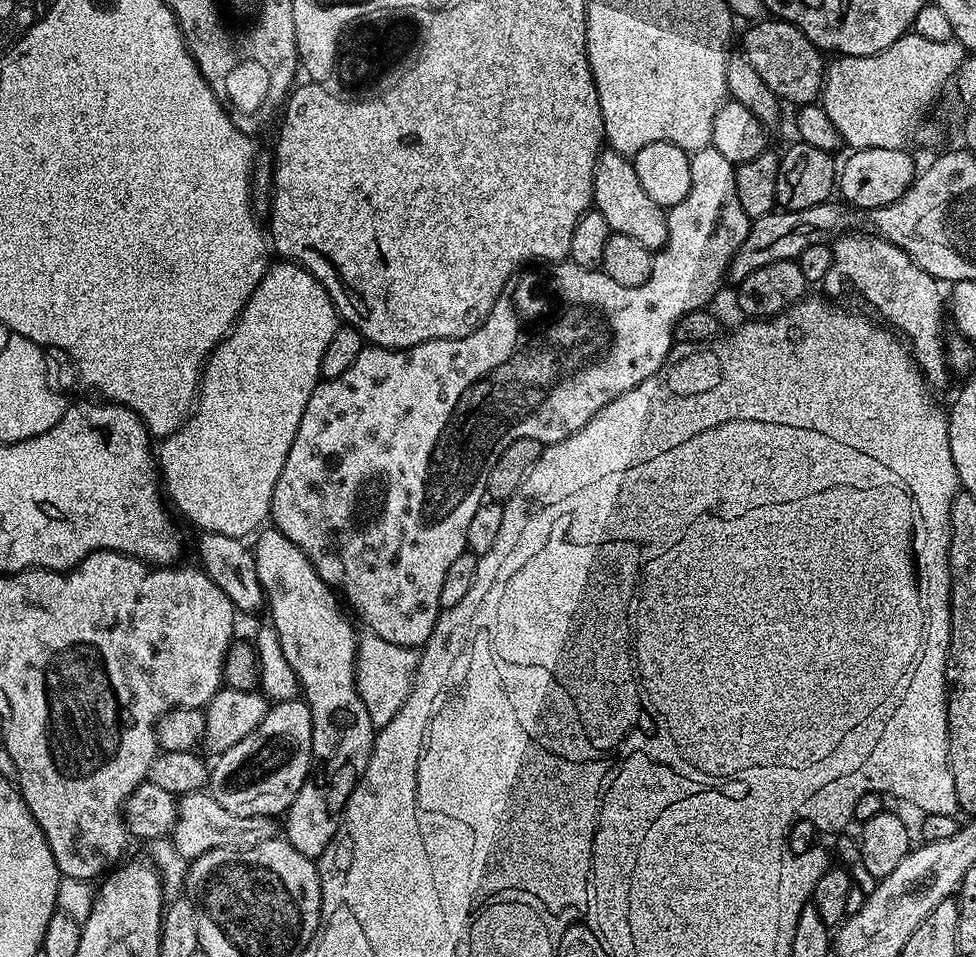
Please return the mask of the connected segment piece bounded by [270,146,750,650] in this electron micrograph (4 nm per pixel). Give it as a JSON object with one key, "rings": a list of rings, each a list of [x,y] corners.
{"rings":[[[711,146],[691,153],[690,194],[686,194],[686,198],[682,198],[682,202],[678,202],[678,206],[667,209],[666,215],[668,218],[668,237],[666,238],[664,247],[653,255],[650,278],[646,282],[642,282],[642,286],[623,288],[622,286],[618,286],[618,282],[607,279],[603,271],[580,268],[578,265],[571,262],[552,262],[547,266],[528,266],[517,272],[512,279],[506,282],[502,294],[494,302],[494,306],[490,310],[490,314],[484,319],[484,323],[474,329],[469,336],[454,338],[453,340],[431,340],[430,342],[422,342],[413,348],[377,348],[375,346],[365,346],[358,354],[358,358],[354,358],[354,366],[350,366],[350,370],[346,370],[346,374],[342,374],[337,380],[321,379],[320,383],[317,384],[314,394],[310,394],[310,402],[306,402],[306,410],[302,414],[302,422],[298,422],[298,434],[294,434],[294,446],[290,446],[290,454],[286,454],[286,466],[282,466],[282,474],[278,474],[278,482],[274,486],[274,494],[272,495],[270,520],[279,532],[286,534],[286,538],[290,538],[290,542],[294,542],[294,546],[298,546],[298,550],[302,550],[302,554],[308,556],[308,560],[314,566],[314,570],[318,570],[320,577],[322,577],[333,590],[342,594],[347,607],[351,609],[354,616],[354,611],[356,611],[357,617],[355,616],[355,619],[357,621],[360,619],[361,622],[365,624],[363,627],[367,629],[367,631],[374,633],[378,638],[386,638],[386,642],[394,642],[394,646],[402,646],[403,648],[411,648],[413,650],[423,649],[442,611],[440,599],[442,598],[442,582],[446,579],[446,570],[450,570],[450,565],[458,559],[458,554],[462,554],[467,549],[466,529],[470,527],[470,518],[474,518],[474,510],[478,510],[478,506],[485,499],[486,478],[490,474],[494,462],[498,462],[498,454],[502,454],[502,450],[506,450],[506,446],[510,446],[510,442],[518,442],[518,438],[534,438],[539,444],[547,446],[554,442],[562,442],[562,438],[570,438],[570,434],[582,430],[582,426],[586,426],[590,422],[590,418],[594,418],[594,414],[598,414],[598,410],[605,408],[611,400],[617,400],[622,394],[634,390],[639,384],[646,382],[646,378],[650,378],[654,373],[659,372],[661,366],[664,365],[664,359],[666,359],[668,353],[671,352],[674,347],[677,322],[686,314],[690,314],[699,308],[708,308],[709,305],[711,305],[710,302],[715,298],[716,291],[720,288],[720,283],[725,283],[728,275],[728,267],[734,258],[734,254],[738,248],[742,246],[742,242],[746,242],[748,229],[750,227],[750,217],[746,214],[746,210],[742,210],[742,202],[738,202],[736,165],[731,164],[723,154],[718,154],[718,150]]]}

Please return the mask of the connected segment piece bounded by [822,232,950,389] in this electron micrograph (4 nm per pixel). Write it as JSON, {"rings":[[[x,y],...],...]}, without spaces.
{"rings":[[[852,232],[847,236],[847,234],[841,235],[839,239],[835,241],[835,243],[832,244],[832,265],[830,266],[830,270],[826,274],[826,278],[822,282],[822,288],[825,288],[827,295],[832,298],[840,298],[836,296],[840,296],[844,292],[844,287],[849,284],[850,287],[853,288],[854,291],[857,292],[858,295],[861,296],[862,299],[865,300],[866,303],[869,304],[870,307],[873,308],[874,311],[877,312],[875,315],[879,317],[881,321],[887,327],[895,330],[903,339],[906,341],[909,348],[912,350],[912,358],[916,361],[916,364],[918,367],[920,367],[920,371],[924,374],[924,379],[928,381],[929,385],[933,389],[936,388],[944,388],[948,384],[948,376],[950,377],[950,369],[948,367],[948,357],[946,355],[946,344],[945,341],[942,339],[940,340],[940,331],[944,328],[944,320],[943,316],[945,318],[946,316],[946,296],[943,292],[940,293],[940,288],[942,288],[941,281],[935,280],[930,274],[926,274],[926,270],[922,270],[919,266],[913,262],[913,260],[910,258],[910,254],[906,254],[902,251],[901,248],[898,246],[894,246],[890,243],[889,240],[884,240],[880,236],[875,234],[867,234],[868,236],[863,236],[860,232]]]}

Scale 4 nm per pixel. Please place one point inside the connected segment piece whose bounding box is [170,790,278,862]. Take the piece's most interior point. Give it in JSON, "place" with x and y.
{"place":[201,825]}

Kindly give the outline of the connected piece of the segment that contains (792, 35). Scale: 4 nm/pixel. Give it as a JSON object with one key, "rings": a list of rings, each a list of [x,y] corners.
{"rings":[[[765,18],[747,25],[744,32],[742,55],[754,66],[758,78],[774,90],[781,101],[792,103],[792,106],[811,104],[821,99],[824,90],[824,73],[826,60],[823,60],[821,49],[802,34],[792,24],[775,18]]]}

